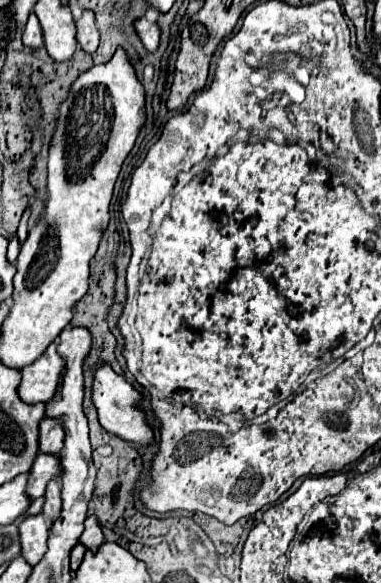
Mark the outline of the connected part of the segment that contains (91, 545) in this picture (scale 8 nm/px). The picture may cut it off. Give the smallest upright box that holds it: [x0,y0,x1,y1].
[79,517,103,551]

